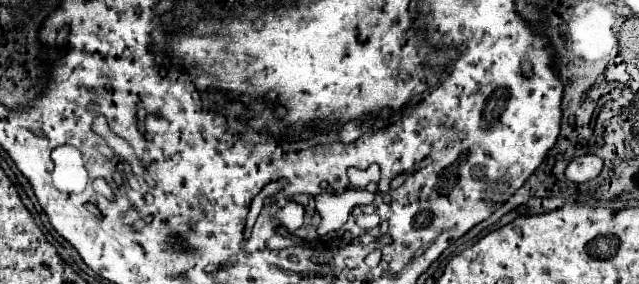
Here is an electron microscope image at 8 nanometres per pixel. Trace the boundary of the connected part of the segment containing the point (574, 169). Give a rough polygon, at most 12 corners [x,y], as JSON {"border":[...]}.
{"border":[[596,155],[576,157],[566,167],[566,177],[586,183],[602,171],[602,159]]}

